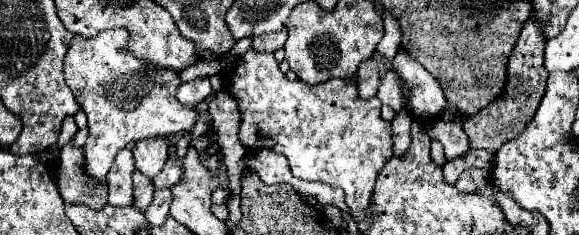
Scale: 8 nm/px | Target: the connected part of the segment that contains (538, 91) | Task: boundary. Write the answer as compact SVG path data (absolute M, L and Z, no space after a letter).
M530 16L520 32L520 38L512 50L512 56L508 56L508 82L504 84L504 92L500 98L496 98L488 108L482 108L476 116L468 116L464 120L464 132L468 136L470 148L484 148L488 152L496 152L502 144L512 140L514 136L520 136L526 124L532 120L544 90L546 90L546 78L548 70L542 62L546 38L540 32L540 24Z

